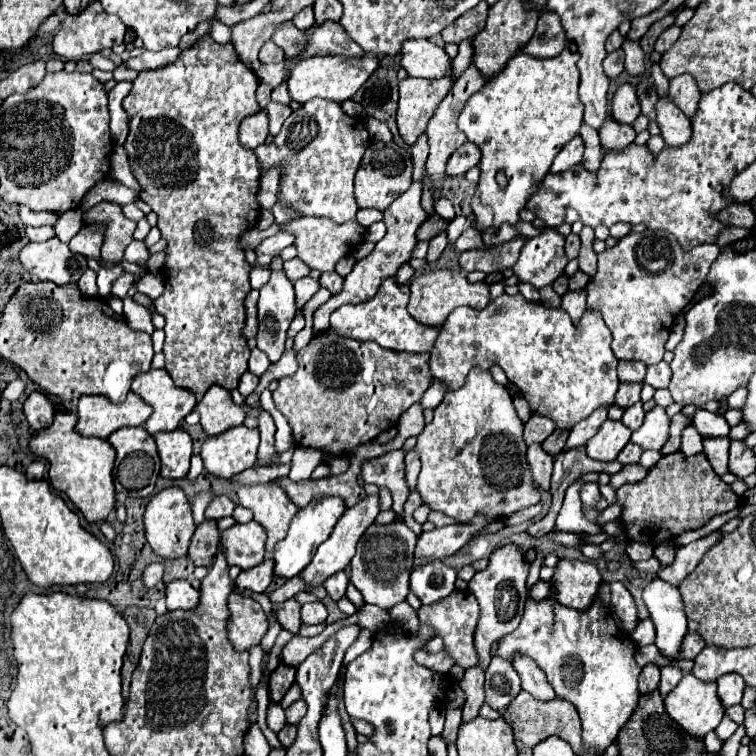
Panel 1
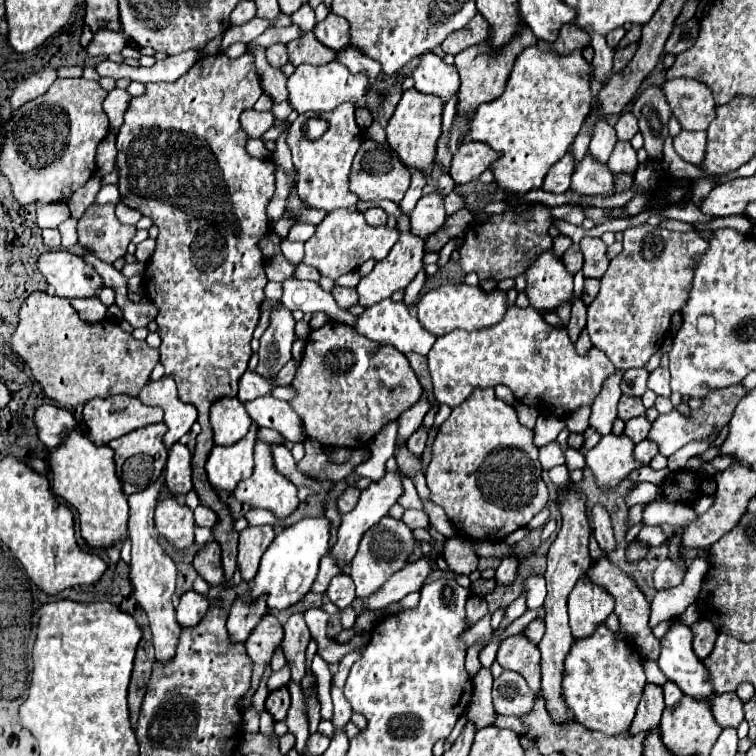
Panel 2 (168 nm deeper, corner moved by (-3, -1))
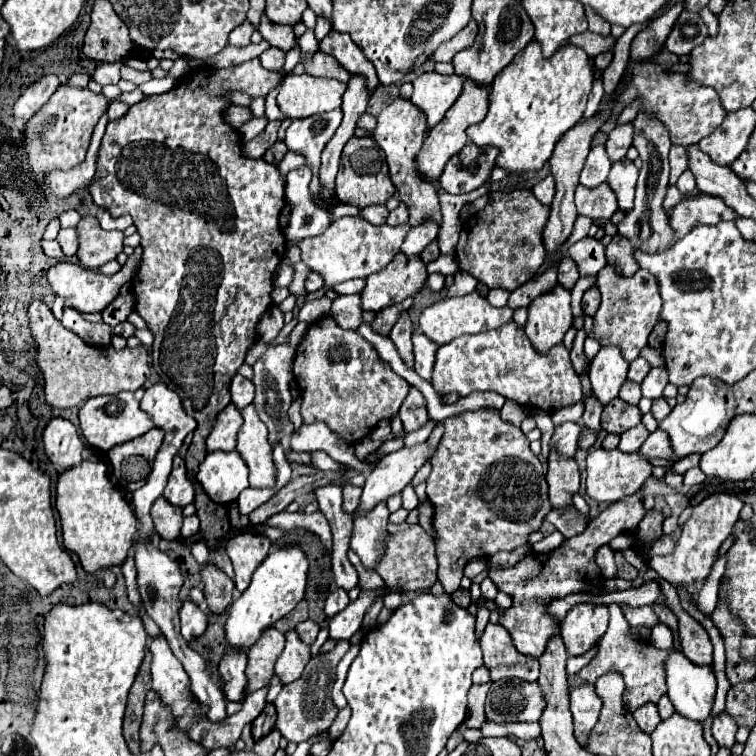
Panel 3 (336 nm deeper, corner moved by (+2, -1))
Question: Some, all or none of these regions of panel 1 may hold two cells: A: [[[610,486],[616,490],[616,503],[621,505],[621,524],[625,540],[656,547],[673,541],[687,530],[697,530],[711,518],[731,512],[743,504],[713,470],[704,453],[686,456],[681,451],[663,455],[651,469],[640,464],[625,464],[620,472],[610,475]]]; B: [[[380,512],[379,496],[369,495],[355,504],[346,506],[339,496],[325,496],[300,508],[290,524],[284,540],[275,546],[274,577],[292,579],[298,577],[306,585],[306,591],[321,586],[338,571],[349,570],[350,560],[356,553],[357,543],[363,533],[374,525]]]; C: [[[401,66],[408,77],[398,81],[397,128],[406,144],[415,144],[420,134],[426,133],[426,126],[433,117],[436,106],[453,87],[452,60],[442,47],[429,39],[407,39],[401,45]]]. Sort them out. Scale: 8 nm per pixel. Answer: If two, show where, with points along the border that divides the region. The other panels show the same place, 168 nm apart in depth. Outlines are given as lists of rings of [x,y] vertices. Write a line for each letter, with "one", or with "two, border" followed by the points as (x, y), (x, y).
A: two, border (648, 469), (639, 481), (623, 483), (616, 490)
B: two, border (348, 507), (336, 521), (328, 537), (316, 548), (298, 576)
C: two, border (450, 68), (440, 78), (429, 79), (408, 76)

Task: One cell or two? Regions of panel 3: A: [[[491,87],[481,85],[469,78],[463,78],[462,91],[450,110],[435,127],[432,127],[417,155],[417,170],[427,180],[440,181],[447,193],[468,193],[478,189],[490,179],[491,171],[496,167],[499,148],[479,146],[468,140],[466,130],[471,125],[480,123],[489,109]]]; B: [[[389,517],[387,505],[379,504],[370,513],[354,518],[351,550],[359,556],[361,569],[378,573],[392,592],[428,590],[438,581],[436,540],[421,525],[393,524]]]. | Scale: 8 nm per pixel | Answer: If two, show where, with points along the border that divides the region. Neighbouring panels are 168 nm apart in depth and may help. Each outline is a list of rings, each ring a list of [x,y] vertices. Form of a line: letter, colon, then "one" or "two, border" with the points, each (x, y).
A: two, border (469, 141), (444, 165), (438, 180)
B: two, border (389, 522), (386, 549), (381, 562), (374, 570)

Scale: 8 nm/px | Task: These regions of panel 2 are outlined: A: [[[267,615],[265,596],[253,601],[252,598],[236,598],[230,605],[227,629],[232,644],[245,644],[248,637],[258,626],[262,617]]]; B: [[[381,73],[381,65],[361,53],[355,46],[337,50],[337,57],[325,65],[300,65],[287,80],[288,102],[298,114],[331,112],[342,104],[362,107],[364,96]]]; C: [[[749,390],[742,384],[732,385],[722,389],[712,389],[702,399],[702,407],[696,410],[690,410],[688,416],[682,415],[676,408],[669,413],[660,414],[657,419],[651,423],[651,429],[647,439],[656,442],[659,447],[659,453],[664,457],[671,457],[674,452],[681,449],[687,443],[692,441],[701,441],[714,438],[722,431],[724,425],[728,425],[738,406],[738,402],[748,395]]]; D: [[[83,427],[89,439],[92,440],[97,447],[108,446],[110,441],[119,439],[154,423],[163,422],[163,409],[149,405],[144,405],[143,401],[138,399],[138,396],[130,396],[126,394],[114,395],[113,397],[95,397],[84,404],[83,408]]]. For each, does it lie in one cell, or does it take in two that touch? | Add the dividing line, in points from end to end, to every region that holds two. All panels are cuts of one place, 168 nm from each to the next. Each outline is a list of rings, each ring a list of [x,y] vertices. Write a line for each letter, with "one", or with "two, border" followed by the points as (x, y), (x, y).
A: one
B: two, border (334, 60), (343, 64), (354, 74), (363, 72), (367, 77), (366, 88), (368, 90)
C: one
D: one

